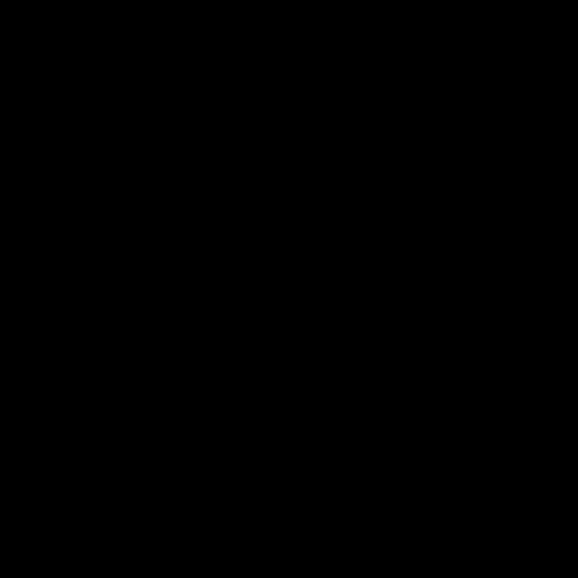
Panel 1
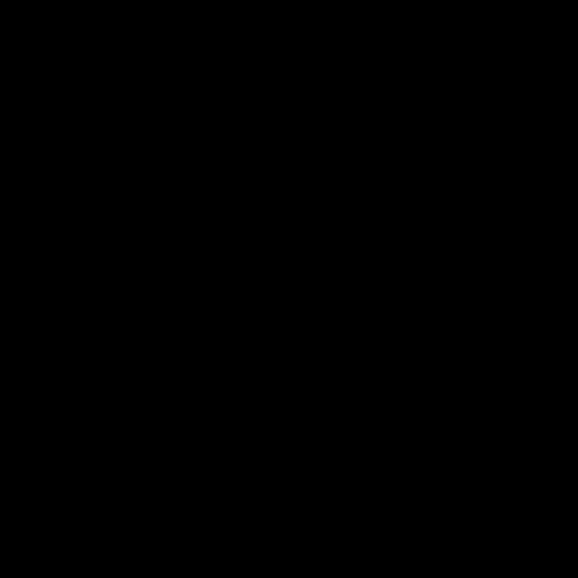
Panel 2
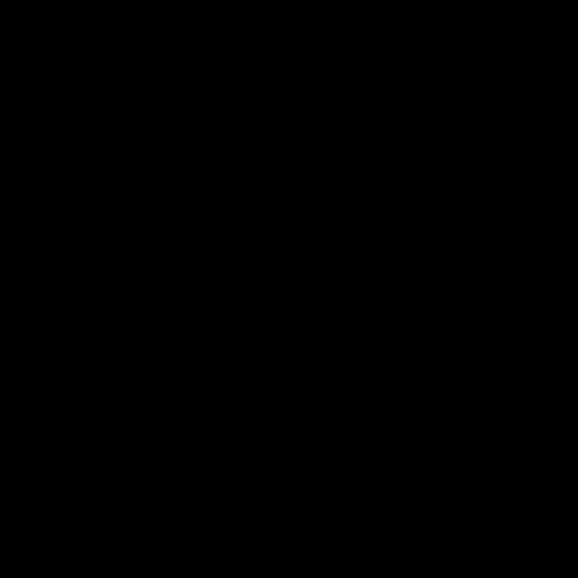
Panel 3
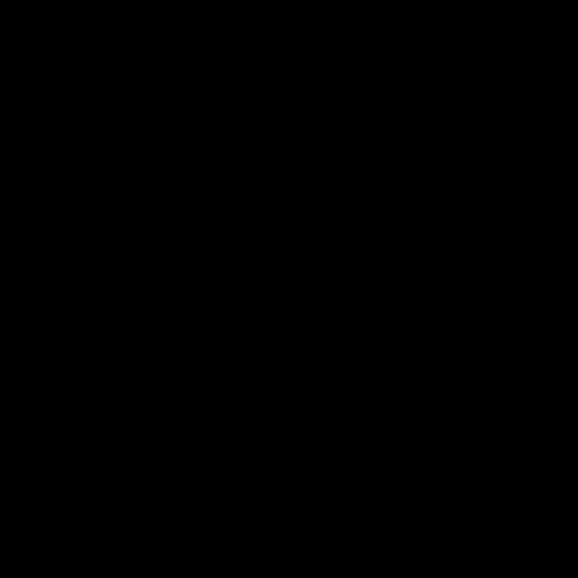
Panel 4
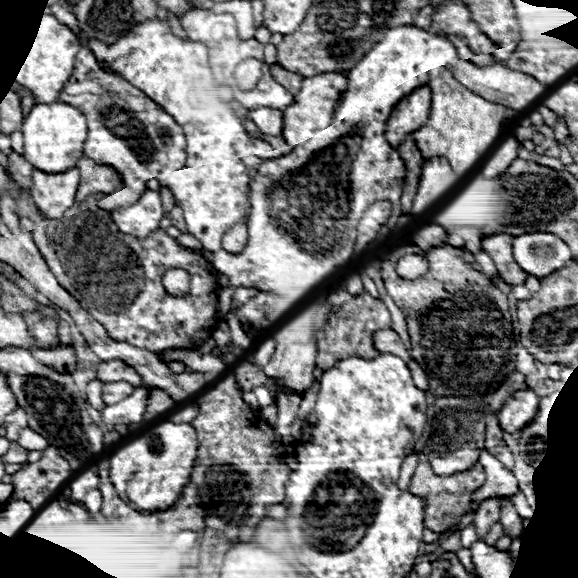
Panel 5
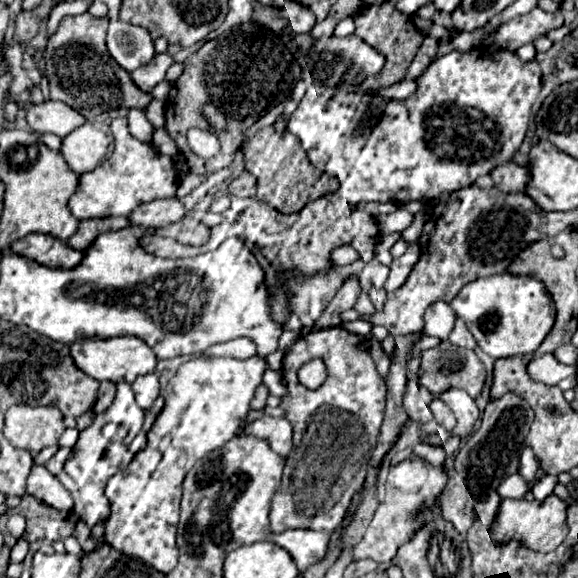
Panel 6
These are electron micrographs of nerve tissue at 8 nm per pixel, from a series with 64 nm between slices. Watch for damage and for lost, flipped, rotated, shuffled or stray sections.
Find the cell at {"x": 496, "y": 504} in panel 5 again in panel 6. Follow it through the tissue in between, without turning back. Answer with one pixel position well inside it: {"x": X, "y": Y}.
{"x": 409, "y": 4}

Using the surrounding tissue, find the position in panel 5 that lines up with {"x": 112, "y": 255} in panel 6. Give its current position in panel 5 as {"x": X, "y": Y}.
{"x": 382, "y": 171}

